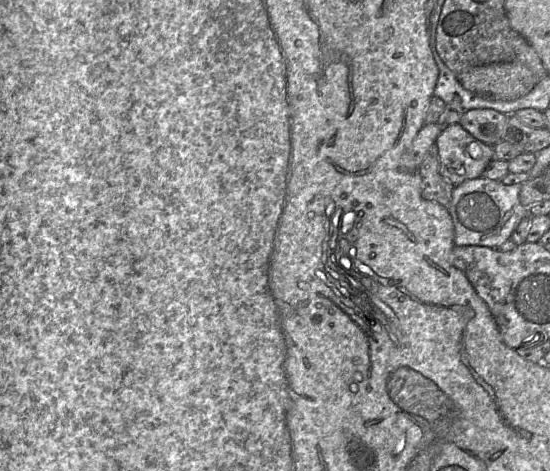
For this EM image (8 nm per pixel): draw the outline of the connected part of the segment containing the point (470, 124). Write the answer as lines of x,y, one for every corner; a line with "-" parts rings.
493,109
465,111
459,124
473,137
494,147
502,142
508,115

